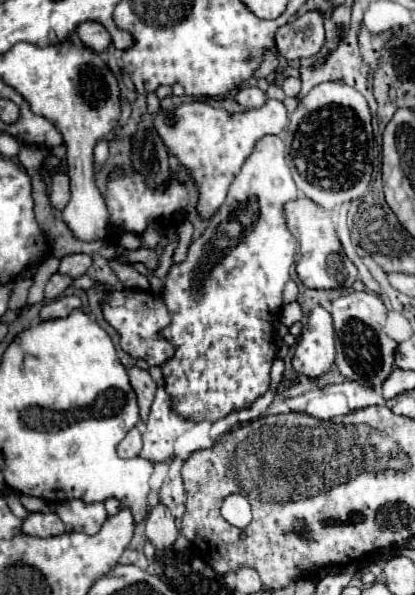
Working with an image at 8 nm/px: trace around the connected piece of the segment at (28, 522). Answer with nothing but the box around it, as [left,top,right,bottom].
[22,513,66,537]

